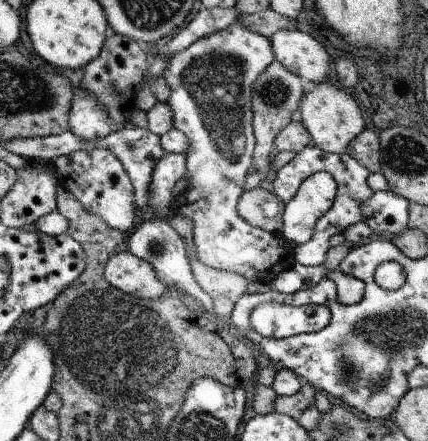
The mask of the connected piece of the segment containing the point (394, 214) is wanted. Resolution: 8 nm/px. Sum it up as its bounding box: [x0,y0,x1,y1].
[359,189,409,235]

